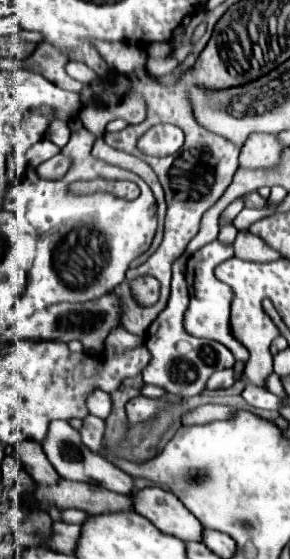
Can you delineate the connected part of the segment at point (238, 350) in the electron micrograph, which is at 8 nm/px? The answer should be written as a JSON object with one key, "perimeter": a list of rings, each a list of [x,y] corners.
{"perimeter":[[[218,240],[206,244],[204,248],[200,248],[198,252],[190,256],[188,268],[194,268],[194,276],[190,276],[188,280],[190,282],[190,306],[184,316],[184,328],[188,334],[194,334],[196,338],[208,338],[208,340],[216,340],[224,344],[234,354],[236,362],[246,364],[250,354],[230,332],[230,304],[234,298],[234,292],[230,292],[230,286],[224,282],[218,282],[218,278],[214,276],[214,268],[232,256],[234,256],[234,250],[230,246],[220,244]]]}

